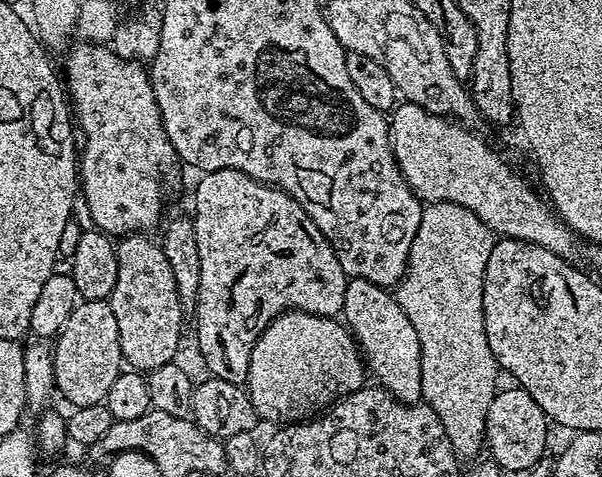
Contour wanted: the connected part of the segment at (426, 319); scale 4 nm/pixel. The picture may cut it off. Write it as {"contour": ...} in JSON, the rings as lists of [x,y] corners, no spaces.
{"contour":[[[456,203],[426,205],[422,211],[420,219],[420,227],[416,231],[416,235],[412,239],[412,247],[410,248],[410,261],[406,264],[406,276],[402,278],[400,284],[393,290],[394,298],[400,303],[400,307],[404,311],[404,315],[408,315],[408,320],[412,322],[412,327],[416,327],[416,335],[420,335],[420,351],[422,352],[422,401],[432,407],[432,411],[436,411],[436,415],[440,415],[440,423],[444,423],[444,435],[448,435],[448,443],[452,443],[454,454],[459,459],[466,457],[477,458],[478,452],[483,452],[484,442],[486,440],[486,420],[488,419],[488,407],[492,407],[492,399],[500,388],[500,370],[498,360],[492,355],[492,347],[488,347],[488,335],[484,331],[484,271],[486,270],[486,254],[487,246],[478,245],[478,232],[480,226],[475,217],[464,215],[461,205]]]}

